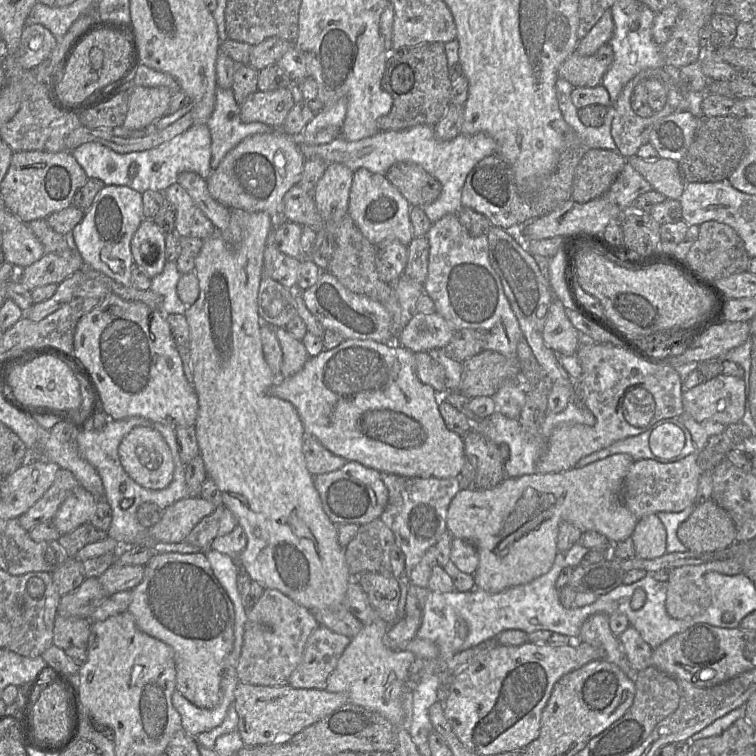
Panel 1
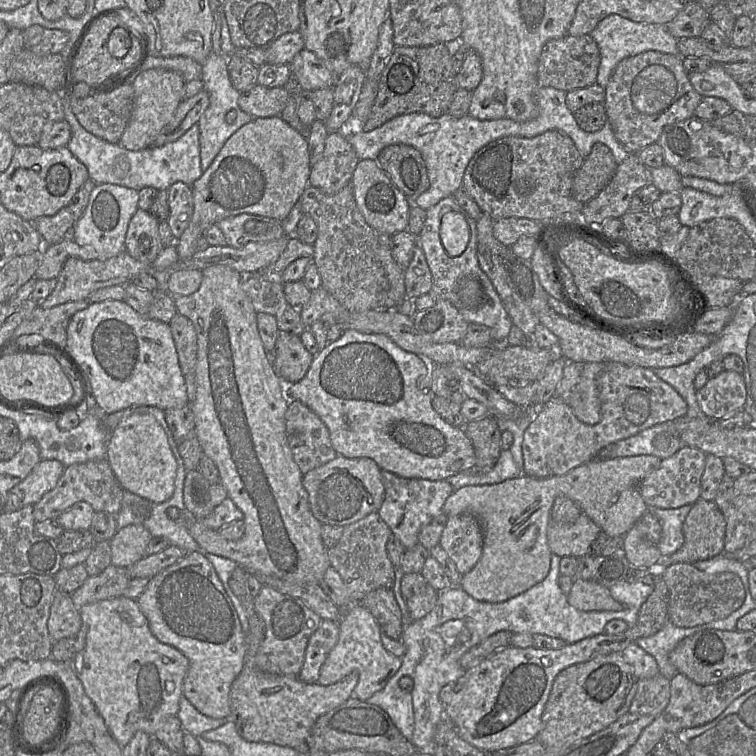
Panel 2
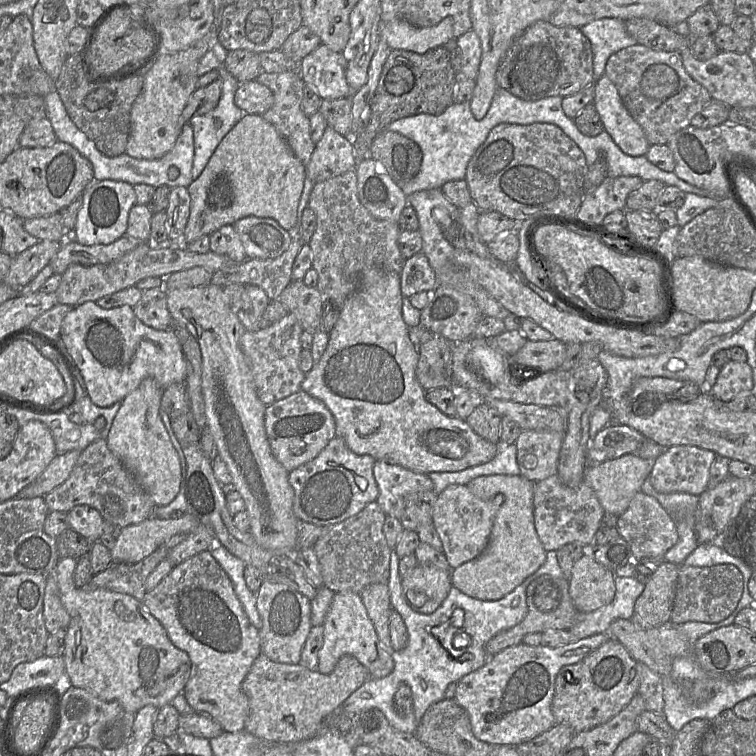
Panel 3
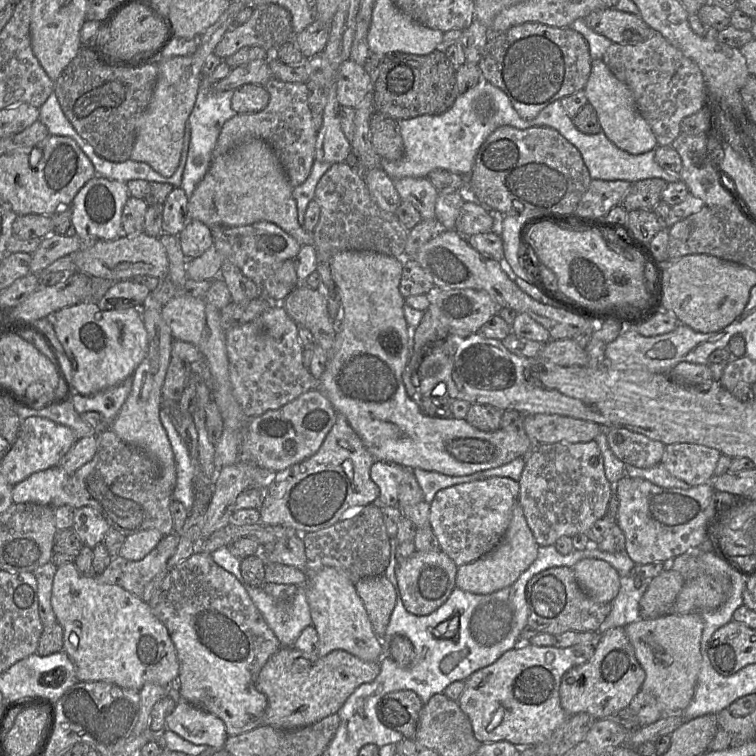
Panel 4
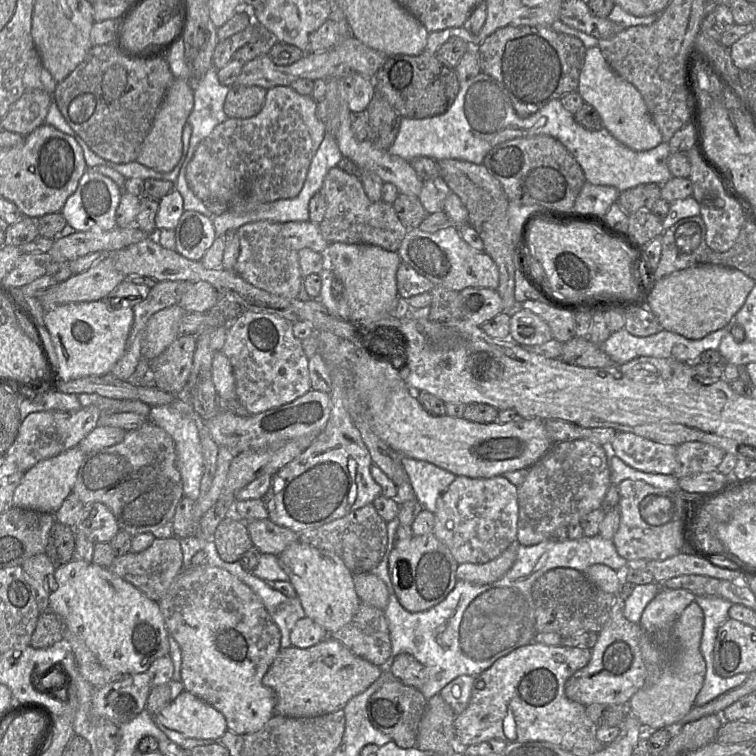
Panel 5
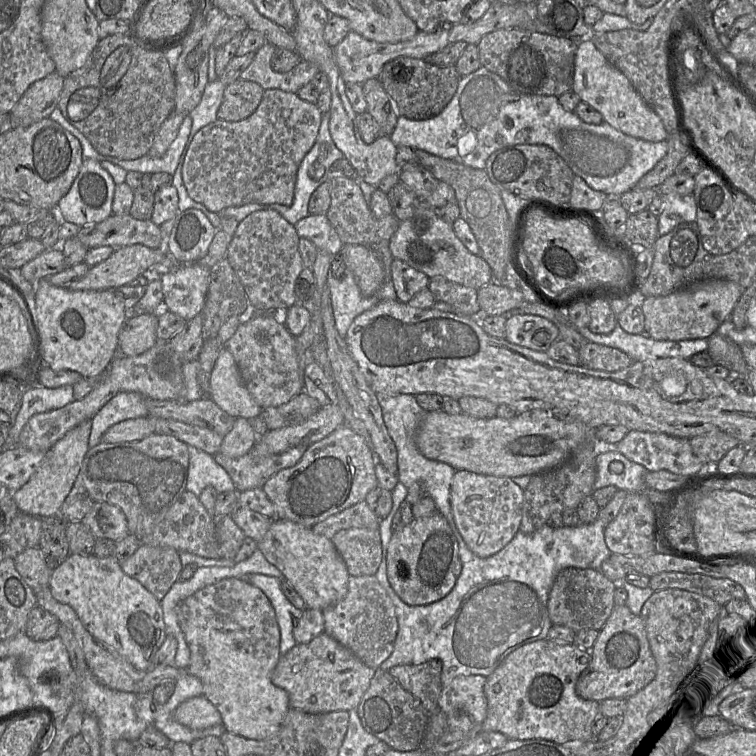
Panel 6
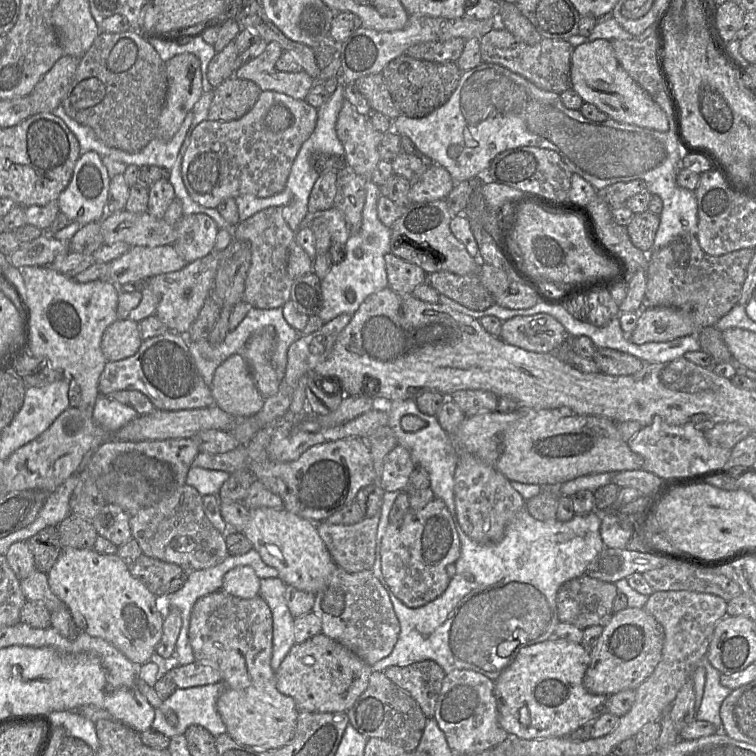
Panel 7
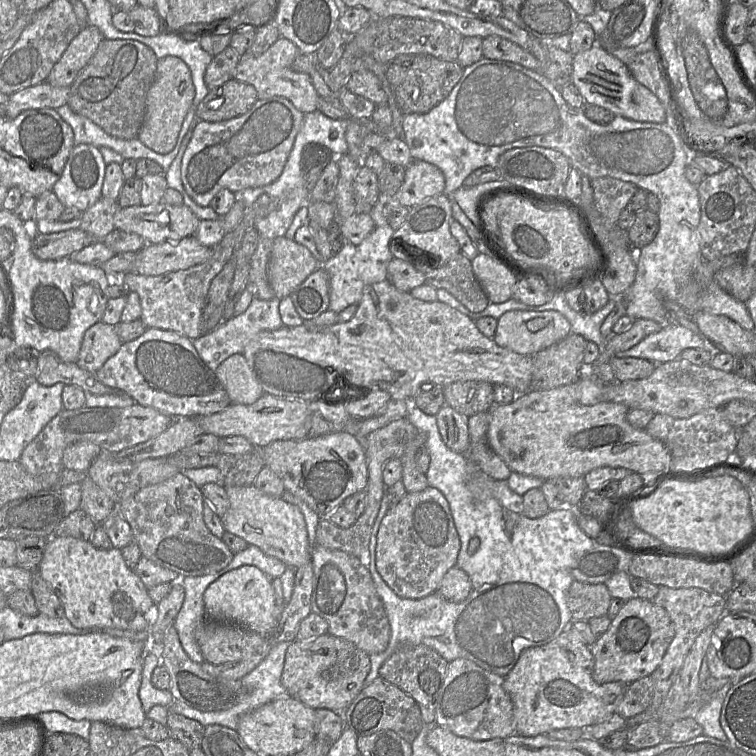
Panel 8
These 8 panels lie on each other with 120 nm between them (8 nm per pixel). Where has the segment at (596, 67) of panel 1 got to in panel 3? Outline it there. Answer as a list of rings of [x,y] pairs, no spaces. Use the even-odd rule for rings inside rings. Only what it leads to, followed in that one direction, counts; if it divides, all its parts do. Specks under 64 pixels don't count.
[[[548,21],[529,26],[510,46],[496,71],[499,88],[525,101],[574,95],[594,82],[590,41],[575,27],[558,27]]]

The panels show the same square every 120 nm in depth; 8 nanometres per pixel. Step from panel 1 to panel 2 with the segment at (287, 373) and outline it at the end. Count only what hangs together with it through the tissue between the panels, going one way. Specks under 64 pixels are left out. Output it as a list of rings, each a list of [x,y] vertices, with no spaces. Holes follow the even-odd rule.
[[[279,330],[272,353],[272,364],[285,384],[300,381],[306,375],[313,358],[302,344],[300,335]]]

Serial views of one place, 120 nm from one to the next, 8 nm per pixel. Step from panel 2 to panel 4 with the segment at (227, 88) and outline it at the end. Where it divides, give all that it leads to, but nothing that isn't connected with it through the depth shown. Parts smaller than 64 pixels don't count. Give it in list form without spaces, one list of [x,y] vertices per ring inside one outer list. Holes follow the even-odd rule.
[[[202,77],[194,108],[188,118],[188,124],[190,126],[190,146],[180,186],[180,188],[184,190],[188,200],[211,165],[213,150],[222,126],[226,121],[237,115],[231,107],[234,91],[227,90],[217,92],[213,90],[213,86],[214,85],[209,84],[208,78]]]

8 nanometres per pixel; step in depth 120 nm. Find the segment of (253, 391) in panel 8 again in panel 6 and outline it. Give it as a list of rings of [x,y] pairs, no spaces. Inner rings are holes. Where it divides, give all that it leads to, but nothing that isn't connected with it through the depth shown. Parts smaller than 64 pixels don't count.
[[[223,348],[210,377],[210,399],[234,418],[252,420],[262,408],[247,390],[231,352]]]

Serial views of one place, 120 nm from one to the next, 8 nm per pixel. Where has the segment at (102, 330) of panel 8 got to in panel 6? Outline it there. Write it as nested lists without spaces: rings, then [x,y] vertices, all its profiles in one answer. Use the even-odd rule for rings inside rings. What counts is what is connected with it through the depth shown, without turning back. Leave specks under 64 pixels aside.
[[[141,314],[126,319],[118,335],[119,351],[125,356],[137,356],[150,349],[158,340],[156,314]]]

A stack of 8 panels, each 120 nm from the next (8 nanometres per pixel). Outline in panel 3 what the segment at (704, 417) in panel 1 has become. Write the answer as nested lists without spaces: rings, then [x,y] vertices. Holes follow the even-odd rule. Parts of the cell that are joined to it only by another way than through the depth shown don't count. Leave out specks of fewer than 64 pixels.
[[[729,360],[719,372],[710,394],[720,402],[728,403],[742,391],[751,391],[753,373],[747,362]]]

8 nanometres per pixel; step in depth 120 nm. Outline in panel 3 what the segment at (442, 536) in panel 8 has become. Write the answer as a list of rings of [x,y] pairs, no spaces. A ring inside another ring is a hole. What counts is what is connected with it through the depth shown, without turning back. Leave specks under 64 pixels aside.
[[[418,564],[401,579],[407,605],[420,614],[432,614],[446,599],[451,587],[451,571]]]

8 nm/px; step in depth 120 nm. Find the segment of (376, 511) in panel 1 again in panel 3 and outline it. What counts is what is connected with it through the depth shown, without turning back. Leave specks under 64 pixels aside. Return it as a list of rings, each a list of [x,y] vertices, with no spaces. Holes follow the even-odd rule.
[[[335,436],[313,460],[289,472],[289,483],[294,490],[293,512],[299,522],[322,527],[333,526],[376,501],[379,489],[373,475],[375,462],[369,455],[353,453],[343,439]],[[357,478],[367,481],[364,491],[357,486]]]

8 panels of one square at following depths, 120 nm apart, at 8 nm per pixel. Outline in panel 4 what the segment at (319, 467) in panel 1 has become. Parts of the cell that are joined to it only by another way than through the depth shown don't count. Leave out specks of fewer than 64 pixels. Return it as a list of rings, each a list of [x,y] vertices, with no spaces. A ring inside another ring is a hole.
[[[318,389],[309,390],[276,410],[249,419],[245,440],[240,446],[239,461],[280,472],[313,456],[336,421],[337,412]]]

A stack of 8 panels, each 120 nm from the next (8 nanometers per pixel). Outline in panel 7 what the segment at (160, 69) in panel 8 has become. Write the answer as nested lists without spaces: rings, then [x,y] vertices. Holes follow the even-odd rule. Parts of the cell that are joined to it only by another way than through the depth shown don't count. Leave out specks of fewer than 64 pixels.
[[[191,53],[175,55],[165,68],[168,89],[155,138],[170,141],[203,94],[202,74],[199,58]]]

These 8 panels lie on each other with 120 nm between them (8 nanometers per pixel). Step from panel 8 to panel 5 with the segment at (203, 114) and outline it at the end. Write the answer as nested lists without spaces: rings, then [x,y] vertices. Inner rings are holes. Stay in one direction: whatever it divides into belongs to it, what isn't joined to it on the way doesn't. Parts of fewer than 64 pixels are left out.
[[[233,85],[224,102],[228,118],[246,119],[256,116],[262,110],[267,90],[260,86]]]

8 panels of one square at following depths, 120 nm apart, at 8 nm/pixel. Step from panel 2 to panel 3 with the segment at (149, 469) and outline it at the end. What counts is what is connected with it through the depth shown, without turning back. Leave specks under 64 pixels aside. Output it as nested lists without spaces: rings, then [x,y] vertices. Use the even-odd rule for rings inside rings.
[[[152,378],[144,379],[138,388],[122,401],[107,436],[107,446],[131,473],[155,505],[168,505],[179,492],[181,465],[167,429],[160,416],[163,389]]]

